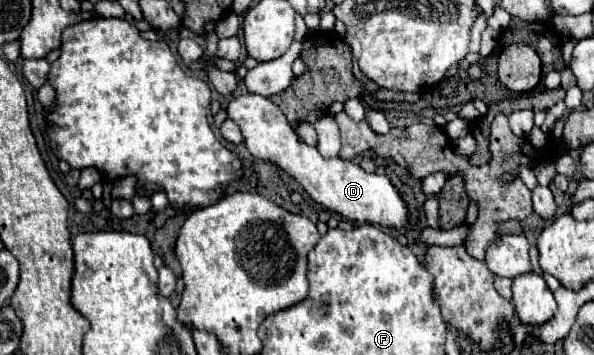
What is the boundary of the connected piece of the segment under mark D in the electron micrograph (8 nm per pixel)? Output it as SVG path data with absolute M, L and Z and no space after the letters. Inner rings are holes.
M257 93L241 95L229 103L227 115L237 121L245 137L245 147L253 157L271 161L287 171L309 193L309 197L325 209L337 211L339 215L357 223L383 227L401 227L407 223L407 207L385 175L367 173L355 161L345 161L339 157L327 159L319 155L317 147L311 147L297 137L283 111L267 97Z

